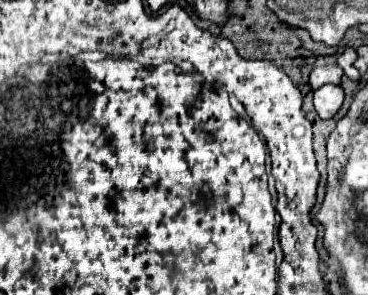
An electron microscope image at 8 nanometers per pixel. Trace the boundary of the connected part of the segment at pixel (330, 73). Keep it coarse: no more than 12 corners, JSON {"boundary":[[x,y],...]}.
{"boundary":[[338,65],[314,67],[310,73],[312,89],[326,83],[338,85],[342,69]]}

